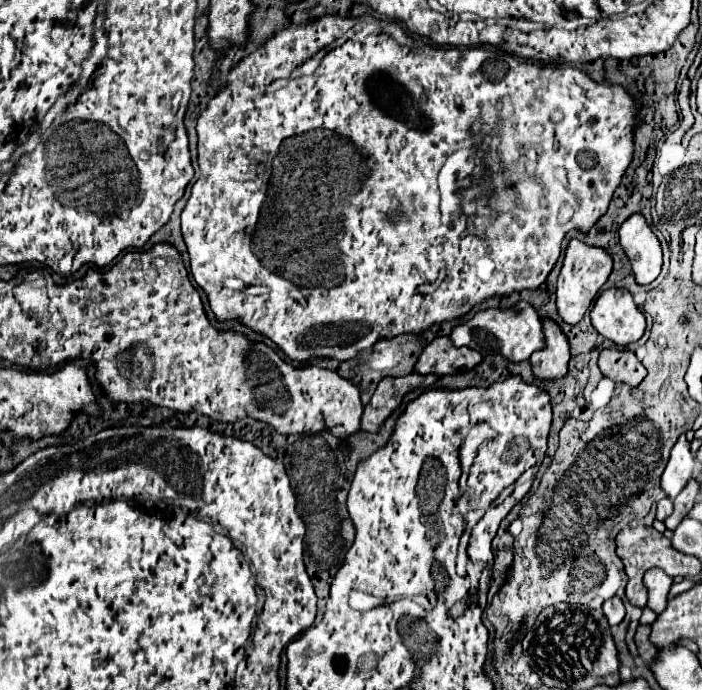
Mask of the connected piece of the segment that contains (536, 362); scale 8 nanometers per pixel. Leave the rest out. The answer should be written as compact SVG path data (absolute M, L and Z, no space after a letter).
M544 319L544 333L546 333L546 349L532 353L530 365L536 379L562 379L568 373L568 361L570 361L570 347L566 345L566 337L562 337L562 331L558 325L550 319Z

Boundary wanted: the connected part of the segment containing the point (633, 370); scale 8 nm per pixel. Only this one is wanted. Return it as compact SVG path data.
M604 349L598 359L600 371L604 377L612 379L614 383L626 383L636 387L646 377L646 367L636 359L632 351L618 351L618 349Z

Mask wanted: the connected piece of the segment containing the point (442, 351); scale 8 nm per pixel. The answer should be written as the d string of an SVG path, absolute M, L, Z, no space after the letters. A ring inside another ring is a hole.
M448 337L434 339L416 363L416 373L420 375L456 375L462 371L472 371L482 363L482 355L474 349L454 347Z

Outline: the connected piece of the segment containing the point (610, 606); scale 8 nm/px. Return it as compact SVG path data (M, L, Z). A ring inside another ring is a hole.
M618 597L608 599L604 603L604 615L606 615L610 625L618 625L624 619L624 605L622 605L622 601Z

